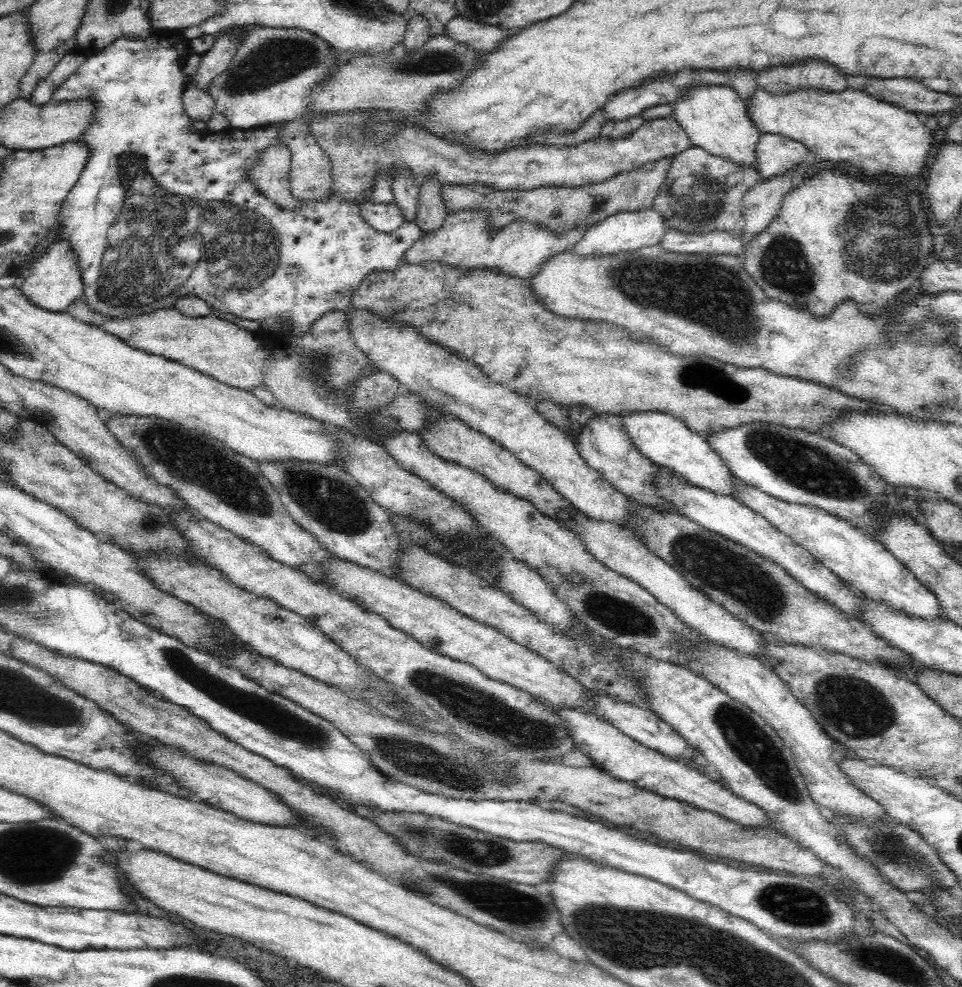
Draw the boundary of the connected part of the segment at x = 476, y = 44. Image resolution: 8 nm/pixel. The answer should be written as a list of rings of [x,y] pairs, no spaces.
[[[460,16],[450,20],[444,30],[457,44],[471,46],[483,54],[495,51],[515,31],[517,30],[505,29],[498,25],[488,25]]]

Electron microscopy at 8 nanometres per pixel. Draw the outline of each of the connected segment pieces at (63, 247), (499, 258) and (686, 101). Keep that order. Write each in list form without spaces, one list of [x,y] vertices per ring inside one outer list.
[[[58,241],[51,244],[32,266],[28,276],[21,285],[24,296],[32,302],[50,312],[62,312],[67,310],[76,298],[83,296],[84,283],[81,280],[81,269],[78,268],[77,258],[74,257],[73,250],[70,249],[68,241]]]
[[[462,208],[449,212],[440,228],[432,232],[423,232],[405,253],[406,262],[410,265],[424,265],[436,261],[437,264],[453,265],[462,276],[471,270],[492,269],[493,272],[509,274],[510,277],[524,279],[534,277],[548,258],[573,249],[592,224],[572,226],[560,234],[550,231],[541,224],[518,218],[506,226],[495,228],[489,219],[487,210]]]
[[[696,84],[671,105],[674,120],[684,130],[693,147],[701,147],[712,156],[737,162],[738,165],[755,167],[755,149],[760,133],[747,114],[746,102],[738,97],[733,87]]]

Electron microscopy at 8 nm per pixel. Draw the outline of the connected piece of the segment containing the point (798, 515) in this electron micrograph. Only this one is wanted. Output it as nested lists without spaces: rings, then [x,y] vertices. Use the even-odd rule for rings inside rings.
[[[735,478],[735,482],[738,484],[735,485],[732,497],[767,519],[780,533],[788,535],[796,544],[803,546],[812,557],[828,567],[856,592],[865,595],[866,599],[884,602],[897,612],[922,621],[939,621],[945,617],[936,595],[927,590],[915,574],[912,574],[895,555],[890,554],[872,533],[858,530],[851,522],[826,513],[816,506],[790,505],[788,502],[769,497],[760,489],[738,478]]]

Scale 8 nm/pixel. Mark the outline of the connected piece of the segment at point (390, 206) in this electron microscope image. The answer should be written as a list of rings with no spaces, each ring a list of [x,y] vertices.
[[[368,200],[361,205],[361,215],[366,222],[382,233],[391,233],[405,224],[400,207],[392,200],[390,203],[373,203]]]

